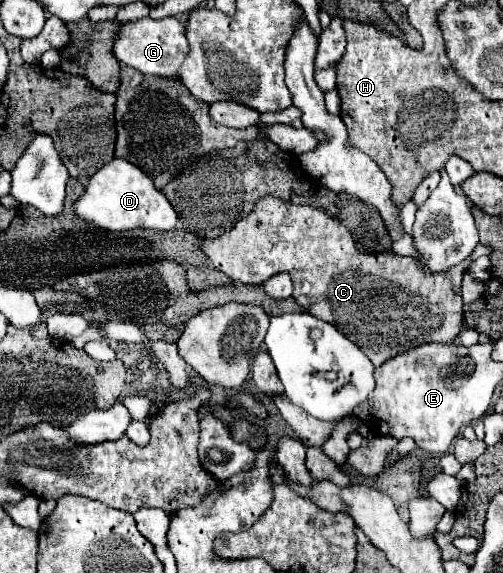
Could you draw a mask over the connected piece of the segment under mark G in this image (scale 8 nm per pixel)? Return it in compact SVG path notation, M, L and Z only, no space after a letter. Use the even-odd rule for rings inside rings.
M143 17L139 21L121 23L113 43L113 55L117 57L119 63L129 65L141 73L151 73L159 77L175 77L177 69L187 57L187 51L189 45L185 39L185 25L181 25L175 17L165 17L159 21Z

